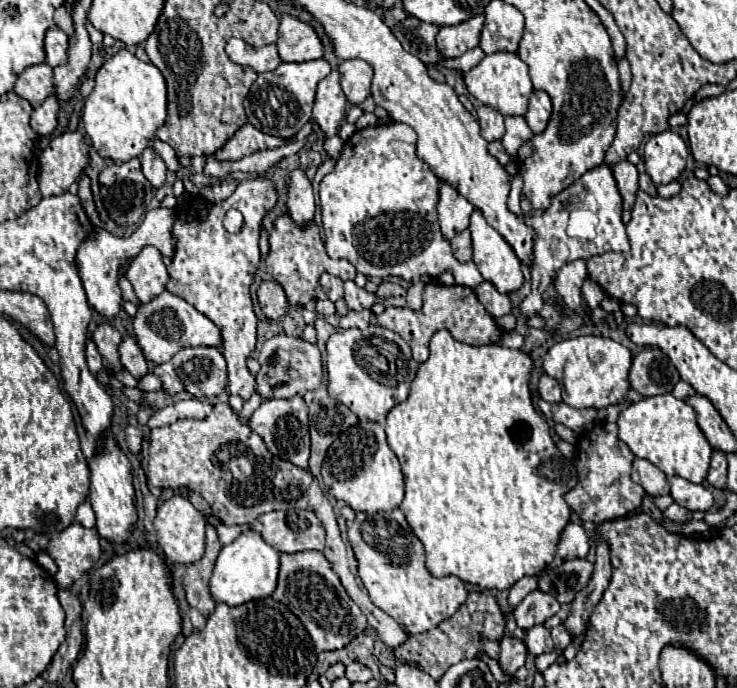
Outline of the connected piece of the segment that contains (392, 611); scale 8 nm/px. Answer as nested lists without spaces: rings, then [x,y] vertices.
[[[401,509],[387,513],[359,511],[349,527],[349,543],[357,557],[359,577],[371,601],[391,615],[407,633],[425,633],[453,615],[465,601],[465,585],[457,577],[435,579],[425,567],[423,543],[413,535]]]

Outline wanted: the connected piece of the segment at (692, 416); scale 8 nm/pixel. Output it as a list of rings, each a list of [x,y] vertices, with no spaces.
[[[671,393],[645,397],[637,403],[631,403],[619,413],[619,439],[643,459],[649,459],[659,467],[667,477],[679,475],[691,483],[703,483],[709,471],[711,447],[697,425],[697,413],[689,403],[675,399]]]

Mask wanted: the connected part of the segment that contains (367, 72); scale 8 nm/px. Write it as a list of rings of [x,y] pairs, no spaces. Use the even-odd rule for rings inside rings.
[[[351,59],[339,65],[339,73],[341,73],[341,89],[347,101],[351,101],[353,105],[361,105],[369,95],[373,67],[369,67],[369,63],[361,59]]]

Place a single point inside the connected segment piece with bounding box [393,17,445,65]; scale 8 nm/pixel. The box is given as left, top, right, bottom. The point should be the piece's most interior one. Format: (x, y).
(417, 37)

